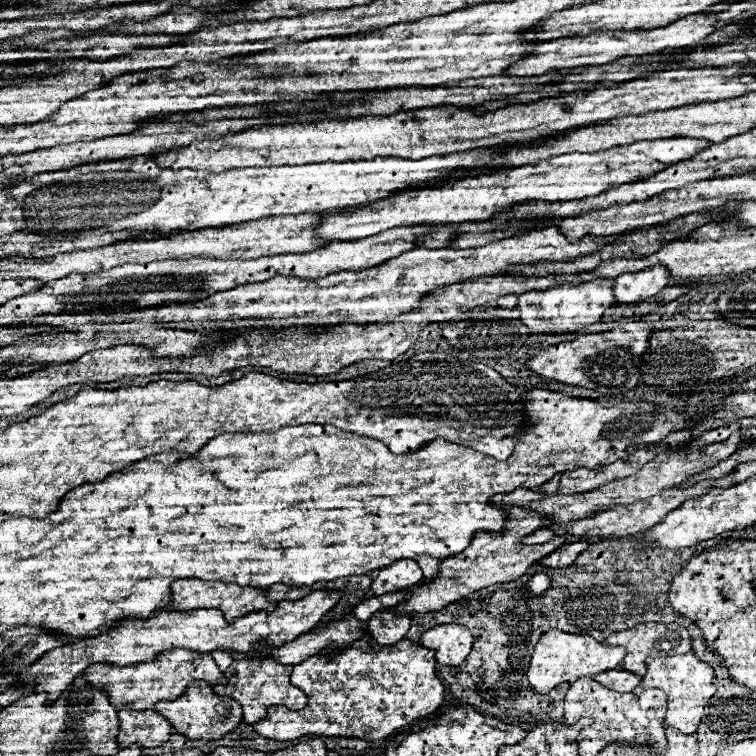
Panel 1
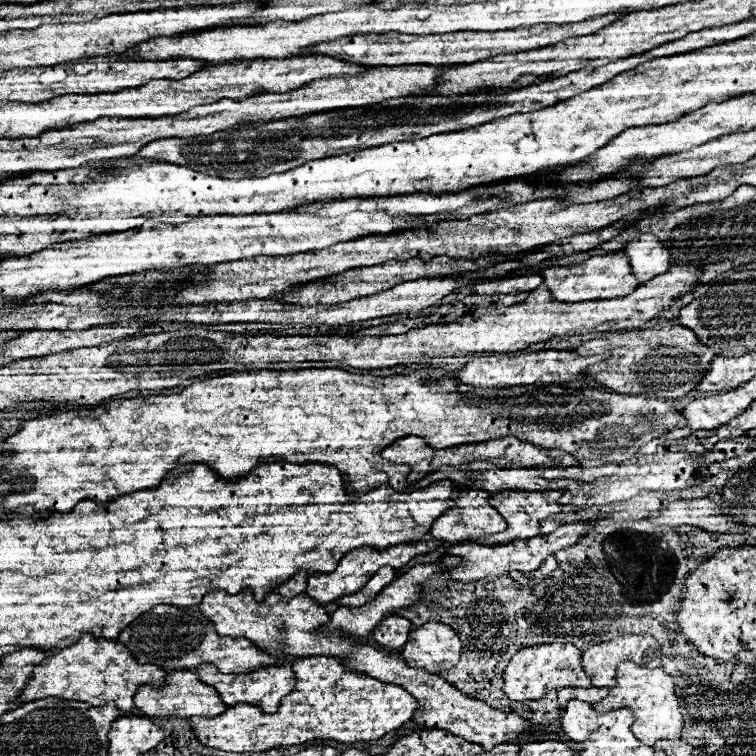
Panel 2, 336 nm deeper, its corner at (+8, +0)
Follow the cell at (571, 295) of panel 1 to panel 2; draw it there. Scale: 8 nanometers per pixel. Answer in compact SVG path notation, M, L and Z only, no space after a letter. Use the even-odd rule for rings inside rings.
M624 250L620 252L610 252L610 254L600 254L594 258L588 258L580 264L568 264L568 266L558 266L550 264L542 268L544 284L550 288L552 296L560 302L586 302L586 300L602 300L602 298L616 298L616 296L626 296L634 292L640 282L634 276L628 256Z

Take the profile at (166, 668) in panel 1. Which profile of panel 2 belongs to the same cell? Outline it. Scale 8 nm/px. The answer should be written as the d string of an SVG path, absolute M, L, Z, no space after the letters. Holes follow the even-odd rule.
M84 634L74 646L54 652L52 656L44 658L32 672L26 688L18 694L18 702L32 702L48 696L64 698L64 700L82 700L92 706L114 702L118 710L130 712L134 708L134 690L140 684L160 686L164 682L166 672L156 668L154 664L140 664L130 656L128 648L118 640L104 640Z

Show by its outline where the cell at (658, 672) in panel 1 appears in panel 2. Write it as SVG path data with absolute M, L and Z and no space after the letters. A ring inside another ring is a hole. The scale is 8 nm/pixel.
M622 662L616 670L616 680L618 680L618 684L610 690L610 694L604 700L594 704L596 712L630 708L634 714L632 732L646 746L654 746L662 738L668 738L668 740L680 738L680 732L684 728L684 718L680 714L680 706L678 706L678 700L674 694L672 676L668 676L662 668L650 670L650 668L642 668L634 662Z

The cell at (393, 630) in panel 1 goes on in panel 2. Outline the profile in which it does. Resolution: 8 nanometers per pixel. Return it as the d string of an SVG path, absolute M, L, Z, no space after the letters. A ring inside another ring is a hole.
M390 614L380 620L380 624L372 632L372 638L384 648L400 650L408 642L410 628L412 628L412 624L408 618L402 618L398 614Z

